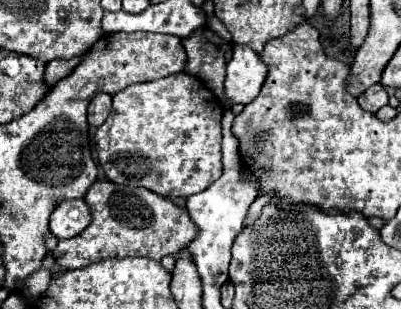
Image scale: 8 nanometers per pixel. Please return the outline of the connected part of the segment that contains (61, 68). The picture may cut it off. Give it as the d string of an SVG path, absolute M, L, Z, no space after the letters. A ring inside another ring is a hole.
M73 57L69 61L51 61L51 63L47 63L47 67L45 67L45 85L53 87L57 81L67 77L79 61L81 61L81 57Z

